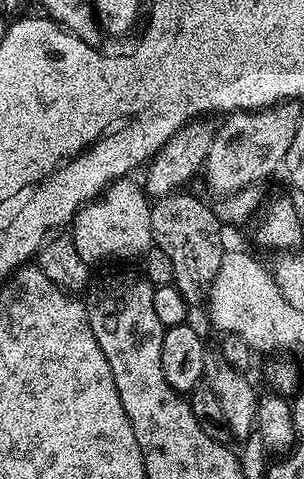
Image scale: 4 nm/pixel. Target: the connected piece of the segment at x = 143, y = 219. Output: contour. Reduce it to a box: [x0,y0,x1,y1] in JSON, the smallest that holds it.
[71,177,154,267]

